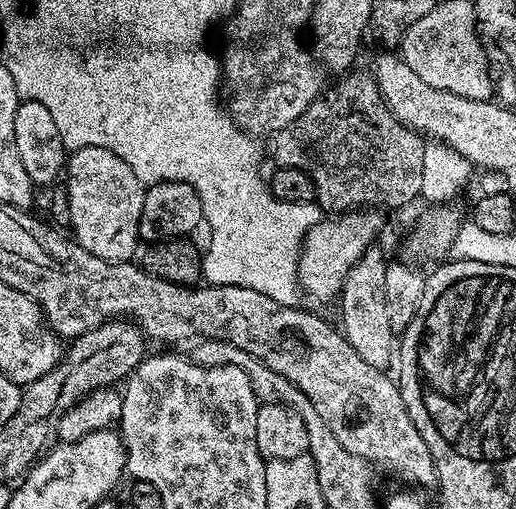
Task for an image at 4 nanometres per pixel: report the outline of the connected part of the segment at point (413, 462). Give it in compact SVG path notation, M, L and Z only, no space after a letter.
M115 261L112 266L112 287L80 287L80 295L42 295L42 302L35 299L35 303L42 308L46 324L63 339L84 335L106 321L129 319L151 342L163 341L166 347L174 347L170 345L178 345L189 337L232 343L232 347L240 347L240 351L248 351L248 355L260 359L260 363L271 369L275 378L282 380L283 377L291 381L310 400L309 408L324 419L328 431L340 439L344 451L352 451L352 455L369 463L379 461L410 481L430 486L435 484L434 460L428 451L428 443L420 439L420 431L416 431L416 423L412 423L404 407L397 380L393 376L385 377L385 372L364 363L364 359L356 355L335 326L333 329L324 318L309 313L303 307L281 305L276 299L268 299L268 295L260 295L260 291L252 291L252 287L207 284L206 289L202 288L168 283L150 276L145 269L130 261Z

